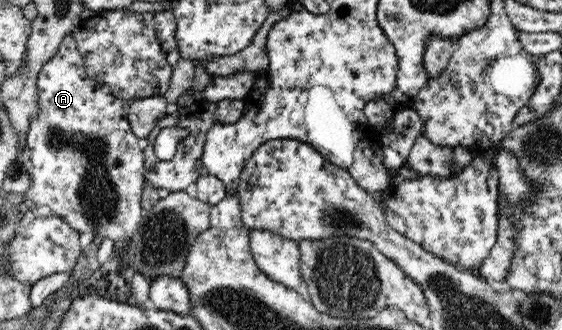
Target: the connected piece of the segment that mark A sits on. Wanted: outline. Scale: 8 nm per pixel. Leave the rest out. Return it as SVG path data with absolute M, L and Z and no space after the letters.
M68 34L63 37L63 42L61 43L58 53L43 67L42 70L40 70L37 77L37 88L39 95L39 112L29 124L25 147L22 149L22 153L20 153L19 157L19 163L22 167L26 168L30 174L32 174L33 178L32 185L26 190L25 193L26 200L36 206L48 206L50 210L58 216L58 218L62 218L68 226L76 230L78 233L88 233L90 231L90 235L94 233L94 237L96 237L96 239L112 239L112 241L114 241L114 247L118 249L118 253L120 253L120 251L126 251L126 249L130 246L132 239L134 239L137 227L142 219L140 216L140 213L143 211L141 207L141 200L146 182L145 151L140 148L140 138L134 135L132 128L130 127L130 122L128 121L130 104L128 104L127 100L116 98L111 92L111 89L104 84L89 79L88 74L85 71L82 54L78 49L73 34Z

